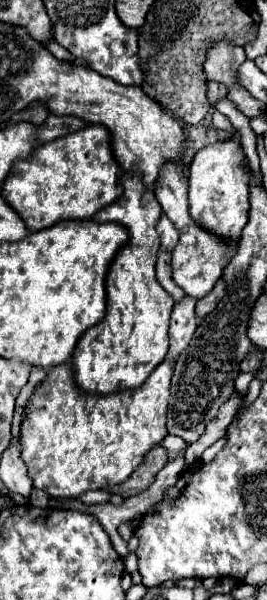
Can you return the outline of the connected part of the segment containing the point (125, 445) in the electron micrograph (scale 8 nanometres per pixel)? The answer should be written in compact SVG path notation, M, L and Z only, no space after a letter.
M164 360L146 378L146 384L134 390L118 390L112 394L88 394L80 392L80 388L76 386L72 364L52 368L46 374L46 378L40 384L36 384L26 404L26 418L20 426L20 456L28 466L34 486L38 490L48 492L52 498L78 498L86 490L108 488L124 482L134 472L134 468L138 468L138 464L144 462L146 452L160 444L168 434L166 408L170 398L170 376L172 364Z

